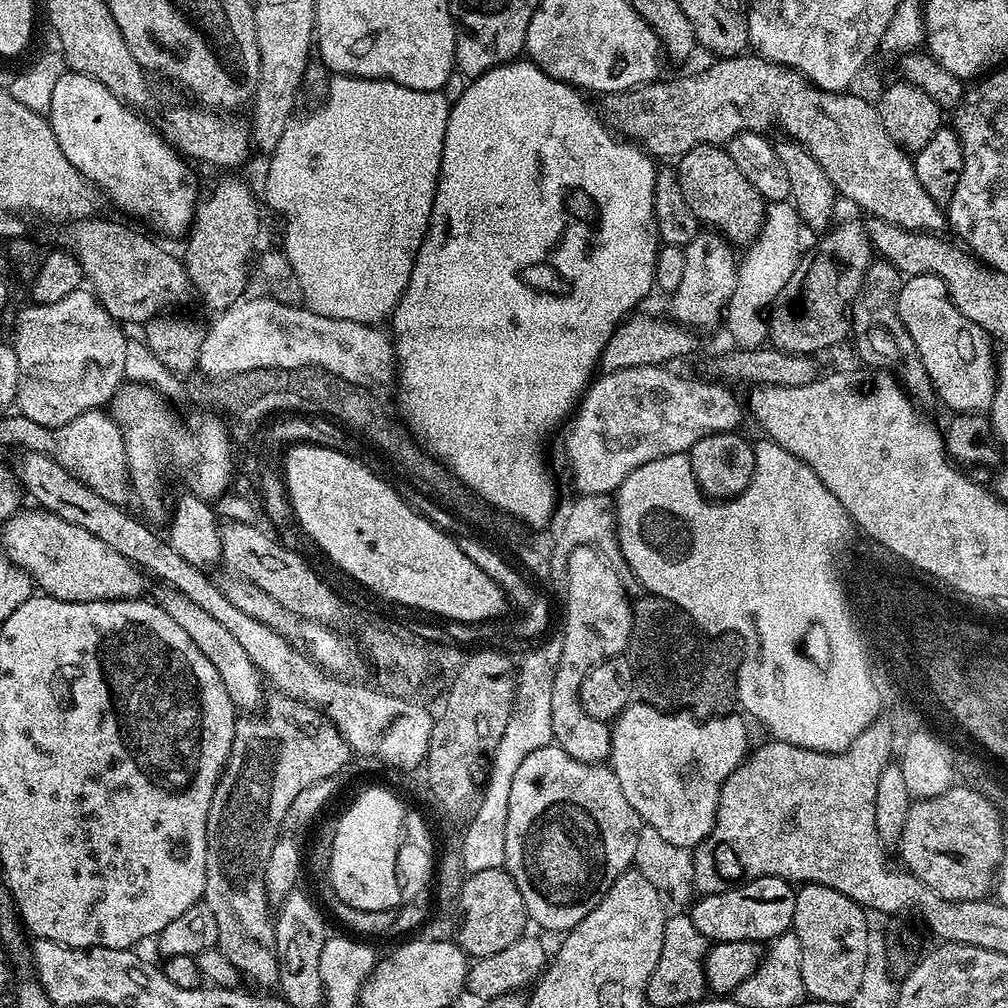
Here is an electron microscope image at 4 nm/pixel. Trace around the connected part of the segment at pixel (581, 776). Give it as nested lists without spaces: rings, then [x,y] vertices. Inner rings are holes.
[[[555,746],[539,748],[534,750],[534,754],[529,754],[523,760],[522,766],[518,766],[517,772],[514,773],[514,783],[510,786],[510,806],[506,814],[506,858],[504,859],[504,867],[514,878],[518,891],[522,894],[522,902],[526,902],[529,921],[533,925],[537,924],[538,927],[545,928],[548,932],[557,932],[557,934],[563,934],[569,928],[578,926],[578,922],[582,922],[582,918],[586,918],[586,914],[590,914],[602,902],[603,896],[614,885],[615,880],[633,867],[635,847],[638,844],[641,827],[640,816],[634,810],[634,806],[626,802],[626,794],[622,794],[622,786],[618,786],[618,778],[612,773],[611,767],[604,764],[578,762],[570,758],[570,754],[566,754]]]

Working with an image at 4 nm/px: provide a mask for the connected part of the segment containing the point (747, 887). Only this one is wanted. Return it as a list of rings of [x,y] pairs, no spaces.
[[[754,878],[713,896],[700,896],[690,909],[694,926],[709,942],[771,942],[792,927],[796,888],[782,878]]]

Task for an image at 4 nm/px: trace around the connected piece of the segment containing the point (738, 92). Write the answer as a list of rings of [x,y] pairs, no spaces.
[[[741,54],[738,56],[726,56],[717,59],[716,64],[712,64],[709,68],[704,68],[701,72],[696,72],[693,76],[680,76],[677,80],[663,80],[657,78],[650,84],[639,84],[636,88],[627,88],[621,92],[609,92],[603,97],[604,100],[600,104],[599,111],[602,113],[602,119],[613,133],[619,134],[625,141],[635,142],[639,147],[643,148],[649,156],[659,158],[659,156],[673,156],[679,158],[684,156],[694,146],[699,144],[715,144],[717,146],[727,145],[730,138],[734,138],[740,132],[759,132],[767,133],[767,128],[781,128],[784,131],[783,135],[787,139],[794,140],[801,144],[802,147],[814,158],[814,162],[818,162],[818,166],[822,166],[822,170],[826,170],[826,178],[830,178],[830,182],[834,182],[837,193],[841,197],[844,196],[848,200],[853,200],[860,208],[865,208],[869,213],[869,217],[877,220],[885,220],[891,224],[902,226],[911,232],[923,232],[925,230],[940,230],[940,227],[945,227],[946,216],[942,211],[941,205],[936,204],[926,190],[922,190],[922,184],[918,182],[918,174],[913,157],[905,152],[903,148],[894,142],[894,138],[890,138],[890,134],[886,134],[886,126],[882,126],[882,118],[880,117],[877,105],[872,104],[868,100],[863,100],[860,96],[851,96],[851,91],[845,90],[842,92],[831,92],[830,90],[822,90],[818,85],[812,83],[808,77],[797,72],[795,68],[788,68],[784,64],[775,64],[764,57],[755,54]]]

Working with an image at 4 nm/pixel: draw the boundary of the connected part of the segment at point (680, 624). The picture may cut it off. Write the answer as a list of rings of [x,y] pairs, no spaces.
[[[651,594],[641,596],[632,604],[632,618],[648,618],[652,648],[662,648],[660,654],[668,654],[668,660],[652,664],[660,668],[646,668],[646,672],[640,672],[635,695],[643,703],[666,712],[683,710],[697,718],[727,716],[737,707],[736,678],[742,644],[735,632],[720,630],[709,634],[674,602]]]

